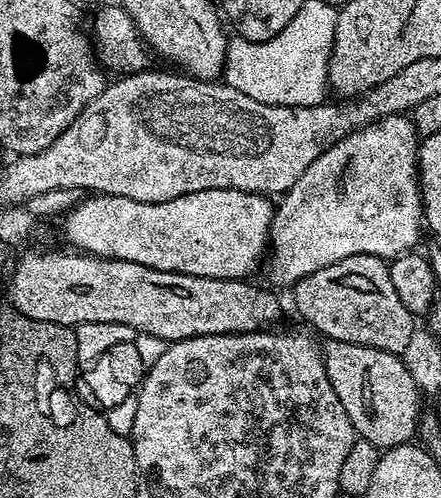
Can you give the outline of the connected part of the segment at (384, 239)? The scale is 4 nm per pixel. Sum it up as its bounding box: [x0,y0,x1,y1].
[268,115,424,288]

